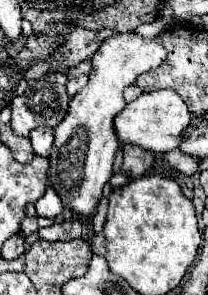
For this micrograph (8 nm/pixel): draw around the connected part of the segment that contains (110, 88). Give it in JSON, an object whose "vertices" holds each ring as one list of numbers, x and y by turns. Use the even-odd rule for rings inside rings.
{"vertices":[[118,34,106,38,92,56,92,72,88,84,72,98,68,114,54,128,54,146,50,154,50,184,60,200,78,216,92,218,102,198,102,188,112,176,114,154,120,142,114,134,114,116,126,106,124,90,134,80,166,60,166,52,156,38,136,34]]}

